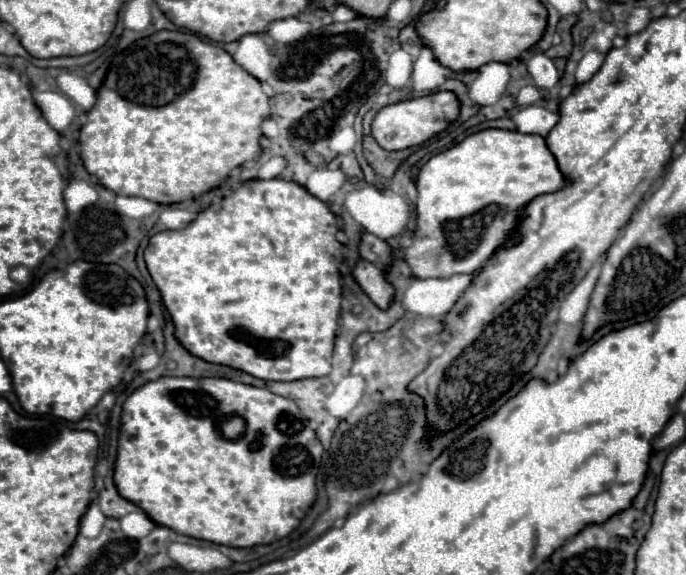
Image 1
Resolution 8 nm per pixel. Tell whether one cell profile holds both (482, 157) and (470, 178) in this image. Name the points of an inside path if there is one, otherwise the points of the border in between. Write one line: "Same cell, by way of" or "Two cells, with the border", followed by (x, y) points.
Same cell, by way of (468, 177)

